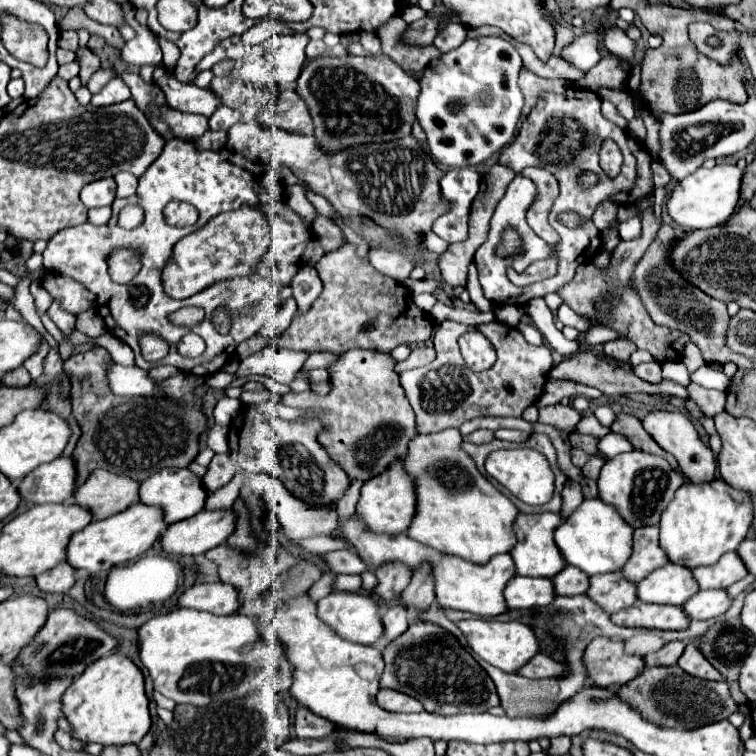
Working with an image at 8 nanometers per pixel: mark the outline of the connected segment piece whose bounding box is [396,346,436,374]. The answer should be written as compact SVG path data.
M416 346L410 356L404 360L404 362L398 362L396 364L396 372L404 372L404 370L412 370L412 368L420 368L420 366L426 366L434 360L436 352L432 346Z

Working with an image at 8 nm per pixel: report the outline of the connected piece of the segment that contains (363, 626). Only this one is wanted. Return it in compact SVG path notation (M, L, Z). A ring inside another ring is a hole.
M330 592L316 602L318 618L340 638L358 644L374 644L382 636L378 606L372 598L350 592Z

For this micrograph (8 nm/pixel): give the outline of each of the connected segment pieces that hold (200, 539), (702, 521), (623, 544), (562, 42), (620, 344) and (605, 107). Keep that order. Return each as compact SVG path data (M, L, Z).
M202 510L188 520L170 524L160 536L160 548L166 554L198 556L220 546L234 530L232 510Z
M716 478L708 484L684 482L676 490L674 500L666 506L660 520L660 548L666 552L672 564L682 564L686 568L710 566L726 552L738 548L750 530L752 504L748 494L736 492L724 480Z
M598 498L584 500L580 508L556 530L554 542L564 560L588 576L618 572L632 554L632 526L624 524L612 506L602 504Z
M554 23L556 28L556 42L553 50L553 56L561 58L562 48L568 46L570 42L573 42L575 35L570 27L563 26L558 23Z
M612 340L612 342L604 344L604 354L622 364L628 362L628 358L634 350L636 350L636 344L632 344L630 340Z
M602 100L602 116L604 116L606 120L610 120L610 122L614 122L614 124L622 126L624 130L628 130L628 126L626 126L624 118L622 118L622 116L616 112L614 104L612 104L612 102L608 102L608 100Z

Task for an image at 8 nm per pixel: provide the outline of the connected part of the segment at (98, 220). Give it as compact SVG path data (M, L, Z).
M104 206L104 208L94 208L94 210L90 210L88 212L88 222L90 224L106 224L108 220L110 220L110 216L112 216L112 208L110 206Z

